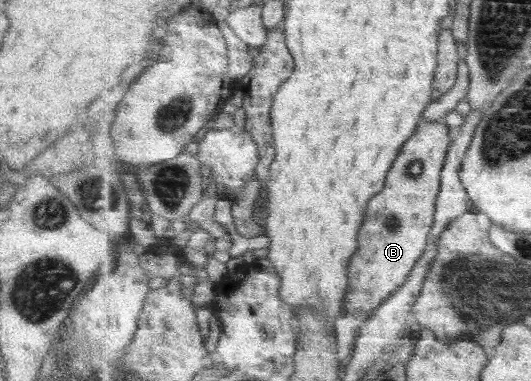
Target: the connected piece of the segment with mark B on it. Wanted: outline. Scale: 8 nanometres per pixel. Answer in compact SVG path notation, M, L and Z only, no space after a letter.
M424 121L417 133L403 146L402 155L393 166L387 187L369 207L367 223L361 231L361 249L351 263L353 297L347 295L347 314L362 313L369 321L375 309L383 306L410 278L417 261L425 255L436 222L442 175L454 143L449 124Z

